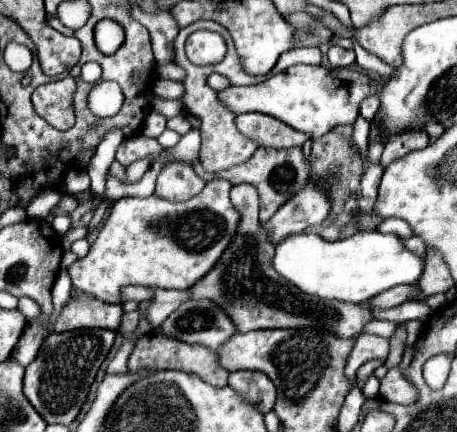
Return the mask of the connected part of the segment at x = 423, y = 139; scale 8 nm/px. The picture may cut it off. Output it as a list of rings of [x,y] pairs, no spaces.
[[[422,130],[398,134],[398,136],[394,136],[394,138],[386,144],[384,154],[382,154],[382,158],[380,158],[380,166],[386,168],[392,160],[398,160],[398,158],[406,156],[408,152],[414,152],[414,150],[420,150],[420,148],[426,148],[426,146],[428,146],[428,134],[422,132]]]

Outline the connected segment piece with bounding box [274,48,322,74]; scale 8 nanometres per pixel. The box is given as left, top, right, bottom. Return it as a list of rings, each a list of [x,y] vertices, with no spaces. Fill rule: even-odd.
[[[296,48],[296,50],[288,50],[278,58],[278,64],[274,66],[274,74],[292,66],[292,64],[322,64],[322,52],[320,48]]]

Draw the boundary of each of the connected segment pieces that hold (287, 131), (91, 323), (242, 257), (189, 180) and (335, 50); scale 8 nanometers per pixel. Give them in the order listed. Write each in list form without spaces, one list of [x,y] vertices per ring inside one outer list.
[[[238,114],[236,116],[238,130],[258,142],[260,148],[290,148],[290,146],[302,146],[310,136],[296,132],[294,128],[286,126],[284,122],[278,122],[278,118],[270,118],[266,114]]]
[[[76,296],[62,310],[56,320],[56,332],[76,330],[76,328],[108,328],[118,330],[122,322],[122,306],[106,304],[98,298]]]
[[[250,184],[232,186],[230,200],[234,208],[242,214],[238,234],[220,258],[220,262],[190,290],[194,300],[208,298],[228,312],[234,320],[238,332],[248,332],[256,328],[302,328],[302,326],[326,326],[340,338],[352,338],[362,332],[362,326],[372,318],[372,312],[360,304],[352,302],[326,302],[310,294],[302,294],[294,284],[286,282],[272,270],[274,244],[268,242],[258,220],[258,190]]]
[[[168,162],[156,180],[154,194],[170,202],[186,202],[204,188],[204,180],[196,176],[186,162]]]
[[[330,46],[330,52],[328,52],[328,60],[334,68],[338,66],[352,66],[356,56],[354,56],[354,50],[346,50],[346,48],[340,48],[340,46]]]

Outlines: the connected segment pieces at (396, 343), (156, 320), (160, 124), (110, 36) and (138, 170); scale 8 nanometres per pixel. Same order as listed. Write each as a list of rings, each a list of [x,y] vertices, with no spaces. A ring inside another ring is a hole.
[[[400,326],[400,328],[396,328],[396,332],[390,338],[390,354],[384,362],[386,368],[394,368],[396,364],[400,364],[402,354],[404,354],[404,346],[406,346],[406,330],[404,330],[404,326]]]
[[[152,288],[154,300],[150,302],[148,310],[148,320],[154,328],[158,328],[182,302],[187,302],[191,298],[190,290],[158,290]]]
[[[152,110],[152,112],[148,114],[148,118],[146,118],[146,122],[144,122],[142,134],[148,136],[148,138],[158,138],[164,130],[166,130],[166,116],[154,114],[154,110]]]
[[[102,20],[94,28],[94,38],[96,38],[96,46],[102,54],[114,54],[124,42],[124,30],[114,20]]]
[[[142,158],[142,160],[138,160],[138,162],[132,162],[132,164],[126,168],[126,184],[138,182],[138,180],[144,176],[144,172],[148,170],[148,166],[150,166],[150,162],[148,162],[146,158]]]

